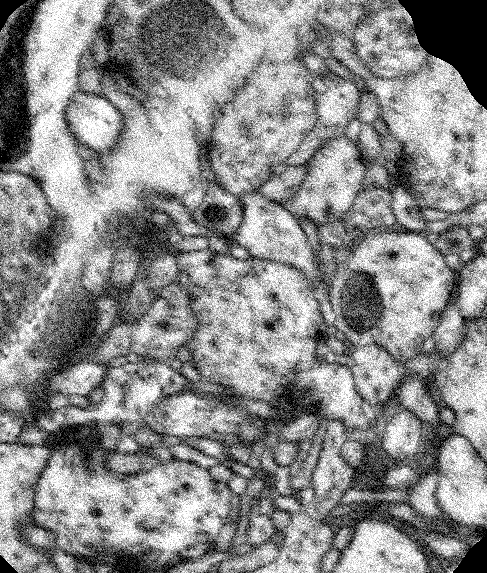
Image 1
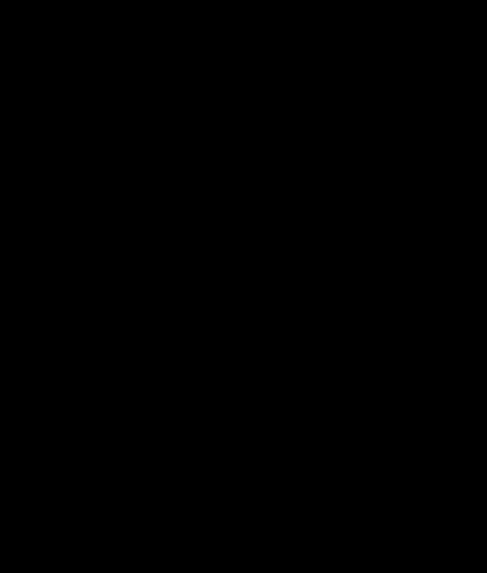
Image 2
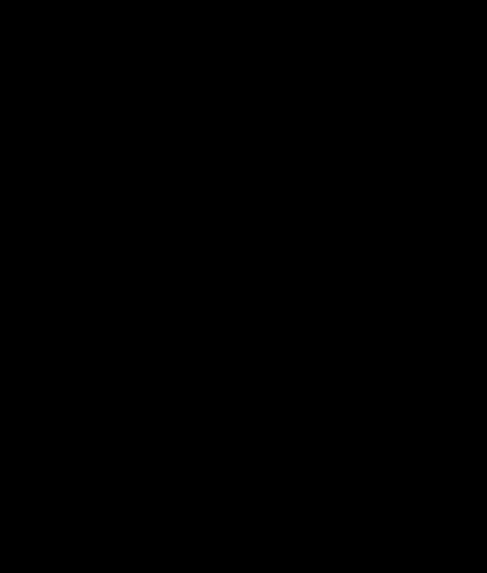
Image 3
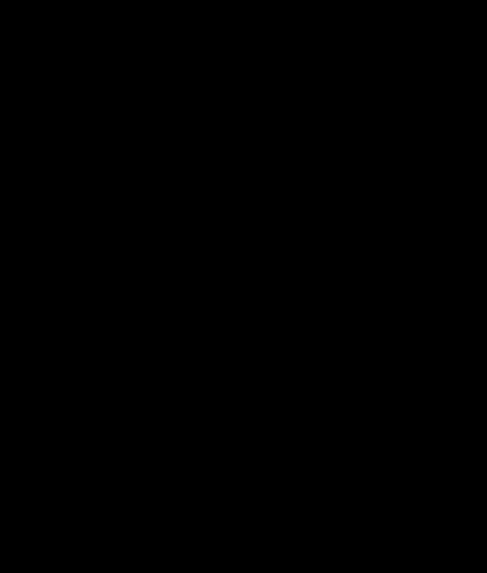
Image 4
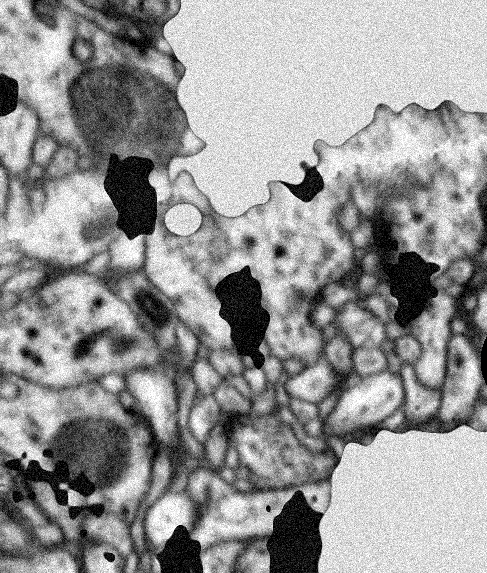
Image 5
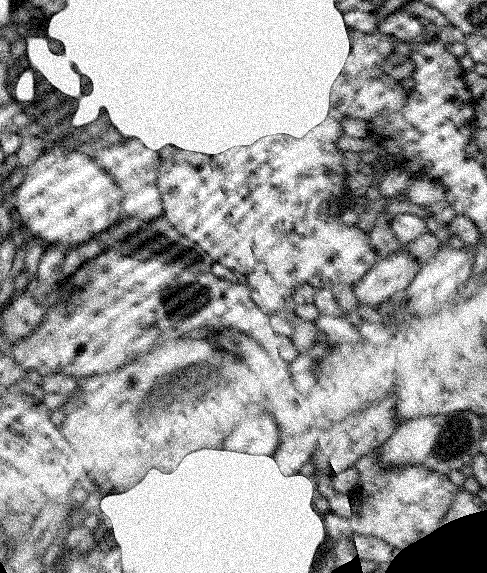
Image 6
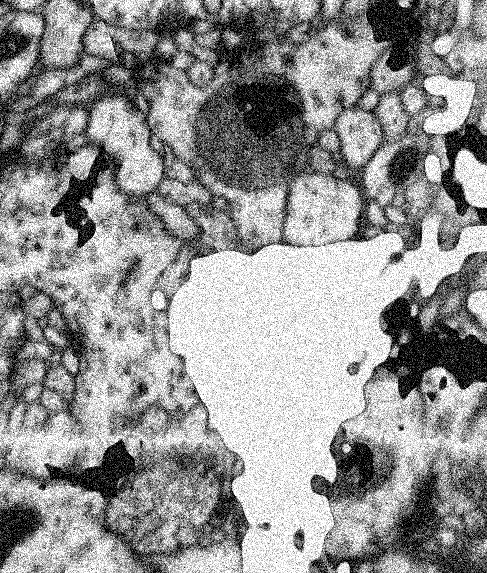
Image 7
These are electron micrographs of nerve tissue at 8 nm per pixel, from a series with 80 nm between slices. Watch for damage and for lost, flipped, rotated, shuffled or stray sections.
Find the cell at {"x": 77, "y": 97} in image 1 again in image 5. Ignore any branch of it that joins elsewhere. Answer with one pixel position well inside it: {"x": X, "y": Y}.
{"x": 168, "y": 521}

